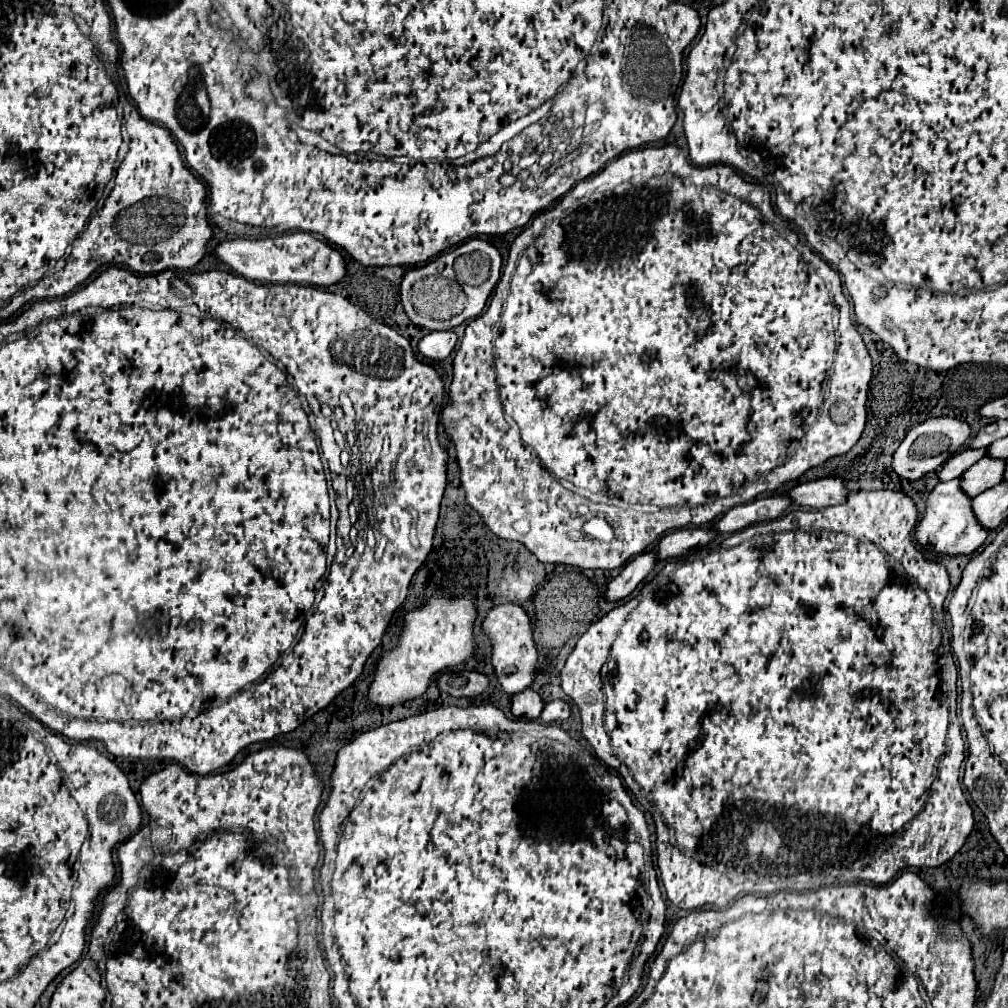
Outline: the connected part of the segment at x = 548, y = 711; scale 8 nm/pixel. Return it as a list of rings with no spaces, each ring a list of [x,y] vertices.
[[[553,700],[553,702],[547,702],[543,712],[541,712],[541,720],[551,724],[551,722],[561,722],[561,720],[567,720],[571,716],[571,706],[565,702],[565,700]]]

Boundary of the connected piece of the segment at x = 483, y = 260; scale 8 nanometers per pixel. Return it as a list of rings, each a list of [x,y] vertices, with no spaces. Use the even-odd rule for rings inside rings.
[[[471,238],[471,240],[463,242],[461,246],[453,248],[451,252],[445,252],[439,258],[427,262],[425,266],[419,266],[419,268],[407,272],[407,276],[401,282],[401,300],[403,300],[407,316],[417,326],[421,326],[425,330],[451,330],[451,328],[459,326],[461,322],[479,316],[483,312],[483,308],[487,304],[487,298],[491,296],[495,284],[499,282],[501,262],[503,262],[503,258],[491,242],[481,240],[481,238]],[[423,276],[447,276],[447,280],[455,280],[463,288],[467,300],[465,300],[463,308],[459,310],[459,316],[451,316],[451,320],[431,320],[431,316],[423,316],[423,312],[419,312],[419,308],[415,308],[415,304],[411,304],[411,288],[415,288],[415,284],[419,284],[419,280],[423,280]]]

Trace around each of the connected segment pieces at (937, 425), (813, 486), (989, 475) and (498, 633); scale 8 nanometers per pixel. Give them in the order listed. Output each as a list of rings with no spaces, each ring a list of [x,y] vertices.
[[[949,416],[929,418],[907,432],[905,440],[899,444],[899,448],[893,454],[893,470],[907,480],[917,480],[927,472],[935,472],[941,464],[953,458],[959,452],[959,448],[965,446],[969,436],[971,436],[971,426],[963,420],[949,418]]]
[[[827,476],[827,478],[811,480],[811,482],[791,488],[789,496],[791,496],[793,504],[809,506],[809,508],[825,508],[825,506],[847,502],[849,490],[847,490],[847,482],[843,478]]]
[[[985,456],[963,474],[961,486],[969,496],[977,496],[979,492],[985,492],[991,486],[1003,482],[1003,474],[1005,474],[1005,460]]]
[[[501,604],[489,610],[485,622],[483,622],[485,632],[491,636],[491,646],[493,646],[493,666],[497,680],[501,682],[503,690],[507,694],[517,694],[533,686],[539,674],[541,666],[541,654],[537,650],[535,638],[533,638],[533,622],[529,614],[525,612],[523,606],[519,604]]]

